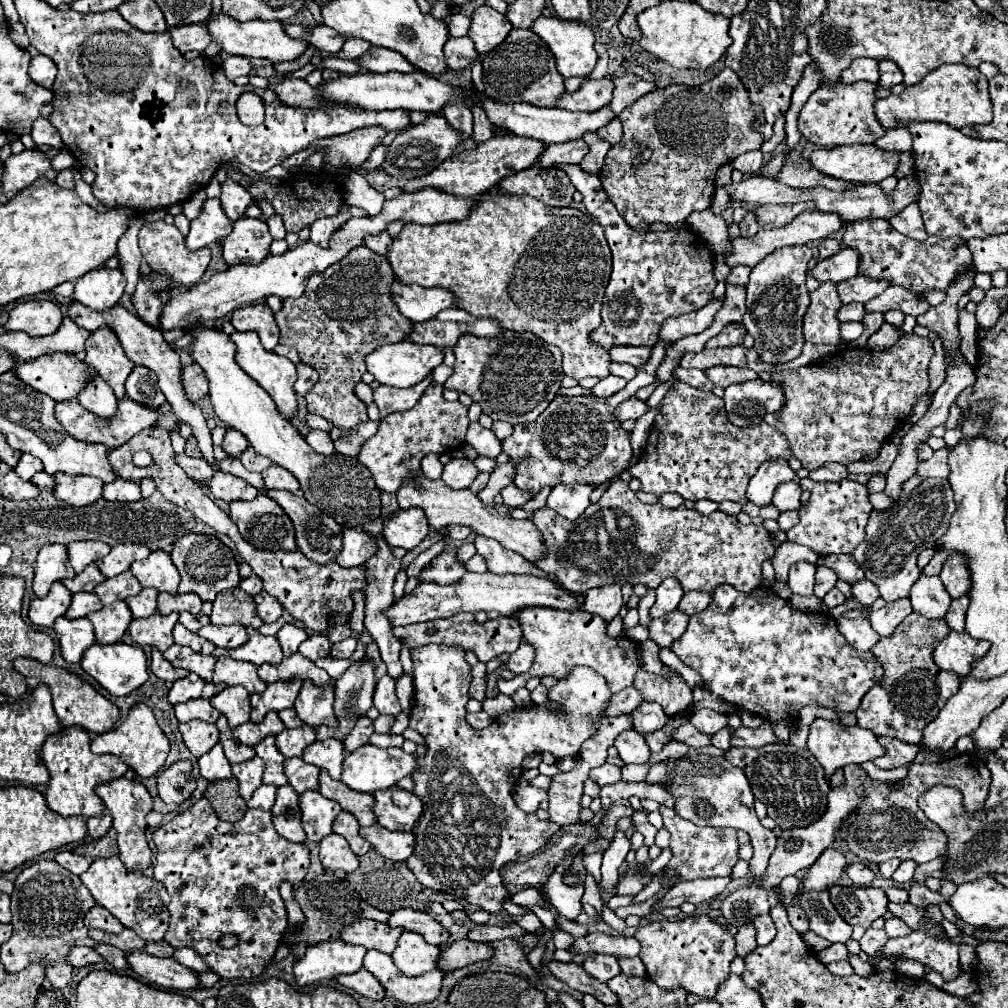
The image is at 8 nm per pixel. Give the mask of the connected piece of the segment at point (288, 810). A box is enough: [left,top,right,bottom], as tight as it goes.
[272,785,304,843]

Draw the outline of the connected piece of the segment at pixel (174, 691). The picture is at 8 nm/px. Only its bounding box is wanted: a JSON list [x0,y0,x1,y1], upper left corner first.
[168,673,226,705]

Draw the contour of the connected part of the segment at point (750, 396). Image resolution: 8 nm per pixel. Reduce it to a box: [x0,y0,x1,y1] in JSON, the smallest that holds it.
[724,381,784,427]

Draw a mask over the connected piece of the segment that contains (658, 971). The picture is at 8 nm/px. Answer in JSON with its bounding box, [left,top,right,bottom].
[634,915,738,999]

